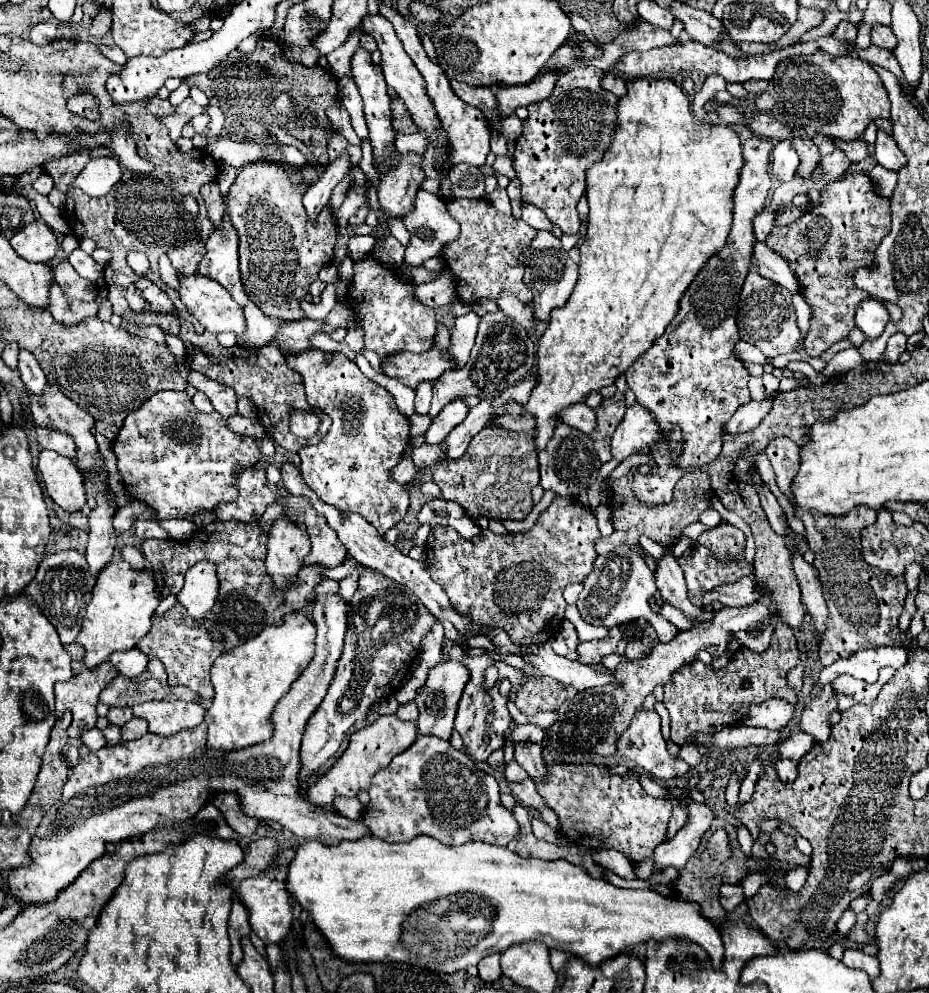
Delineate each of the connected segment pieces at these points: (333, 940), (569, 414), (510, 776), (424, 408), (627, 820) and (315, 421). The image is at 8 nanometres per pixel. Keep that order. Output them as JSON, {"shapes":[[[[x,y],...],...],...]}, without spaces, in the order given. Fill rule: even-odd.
{"shapes":[[[[367,836],[363,840],[343,840],[335,846],[325,846],[319,840],[309,840],[305,844],[299,846],[299,852],[295,856],[295,860],[289,864],[289,878],[287,878],[287,890],[291,892],[291,896],[297,900],[297,904],[309,912],[311,922],[315,924],[315,928],[323,934],[323,938],[327,940],[329,948],[333,950],[333,954],[345,962],[407,962],[407,964],[421,964],[421,968],[435,968],[437,972],[445,972],[445,974],[453,974],[457,970],[465,970],[467,966],[477,966],[485,956],[495,954],[495,952],[503,952],[505,948],[509,948],[511,944],[521,944],[521,942],[543,942],[545,946],[549,946],[549,950],[553,950],[555,946],[563,946],[565,944],[565,952],[579,956],[585,964],[589,964],[591,968],[597,968],[601,962],[615,958],[619,952],[625,952],[625,948],[637,948],[641,944],[645,944],[647,940],[689,940],[699,944],[711,958],[713,968],[719,970],[723,964],[723,938],[721,938],[721,930],[717,924],[713,924],[711,920],[707,920],[701,914],[701,906],[697,902],[685,902],[679,900],[675,896],[663,896],[657,890],[627,890],[627,888],[617,888],[607,880],[595,880],[587,874],[585,868],[581,866],[573,866],[567,860],[555,860],[555,862],[547,862],[547,860],[539,860],[539,858],[521,858],[515,852],[503,848],[503,846],[493,846],[493,844],[485,844],[485,842],[467,842],[461,846],[445,846],[439,840],[433,840],[431,836],[419,836],[411,842],[401,842],[401,844],[391,844],[385,842],[381,838],[375,836]],[[459,902],[467,902],[463,908],[459,906]],[[485,902],[491,906],[491,928],[485,934]]],[[[575,404],[573,408],[565,410],[565,416],[561,416],[561,420],[577,430],[581,430],[583,434],[591,434],[597,426],[597,418],[595,412],[587,406],[587,404]]],[[[513,760],[511,764],[505,766],[505,776],[507,776],[507,782],[515,782],[515,784],[519,784],[519,782],[523,782],[523,780],[527,778],[527,772]]],[[[423,380],[417,386],[417,398],[415,398],[415,412],[417,414],[427,414],[429,412],[431,390],[433,390],[433,382],[429,382],[429,380]]],[[[547,762],[547,768],[549,768],[549,780],[545,782],[545,786],[537,786],[537,790],[545,798],[549,808],[559,816],[561,834],[565,838],[571,838],[575,844],[585,848],[615,848],[623,852],[633,864],[651,858],[653,848],[663,842],[665,828],[671,816],[671,802],[649,796],[639,782],[639,772],[629,770],[625,776],[615,776],[605,766],[559,764],[559,762]]],[[[289,410],[289,430],[297,438],[313,438],[319,430],[321,418],[309,410]]]]}

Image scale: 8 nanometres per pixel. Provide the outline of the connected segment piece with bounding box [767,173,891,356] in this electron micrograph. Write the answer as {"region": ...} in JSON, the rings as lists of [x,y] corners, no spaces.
{"region":[[[845,173],[823,188],[819,204],[811,212],[805,212],[791,226],[773,228],[767,236],[771,248],[791,262],[801,280],[801,294],[811,306],[811,330],[805,338],[809,356],[819,356],[855,328],[855,310],[867,294],[855,288],[851,274],[859,266],[873,264],[873,252],[889,232],[889,220],[889,200],[875,192],[869,177]]]}

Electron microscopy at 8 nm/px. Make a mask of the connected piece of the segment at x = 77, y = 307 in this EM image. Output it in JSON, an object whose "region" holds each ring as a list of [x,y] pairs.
{"region":[[[53,284],[51,288],[51,296],[49,296],[49,312],[51,316],[65,324],[65,326],[73,326],[79,324],[81,320],[89,318],[89,316],[97,316],[99,314],[99,306],[101,306],[103,296],[99,296],[93,302],[79,302],[79,300],[69,300],[57,284]]]}

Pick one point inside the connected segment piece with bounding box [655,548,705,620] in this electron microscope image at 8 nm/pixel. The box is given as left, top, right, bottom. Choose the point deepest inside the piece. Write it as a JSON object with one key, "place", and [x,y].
{"place":[670,582]}

